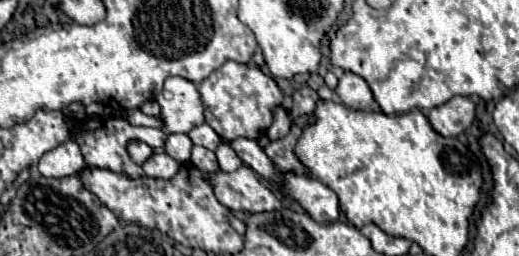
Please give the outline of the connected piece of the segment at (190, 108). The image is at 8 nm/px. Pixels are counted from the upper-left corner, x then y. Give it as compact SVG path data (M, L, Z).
M168 78L158 94L160 116L147 116L140 109L126 111L126 118L134 126L158 128L164 134L184 132L204 124L204 108L196 84L184 78Z

